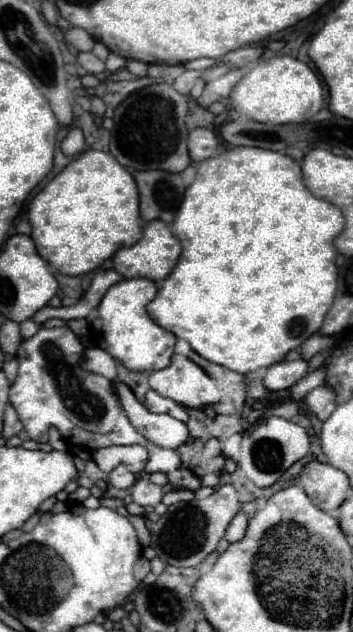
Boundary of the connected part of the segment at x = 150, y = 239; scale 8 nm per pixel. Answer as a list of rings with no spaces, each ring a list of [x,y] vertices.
[[[152,220],[152,222],[146,224],[144,236],[134,246],[122,248],[122,250],[118,250],[118,254],[114,254],[114,270],[122,278],[138,278],[138,276],[142,276],[142,278],[150,278],[154,282],[160,282],[176,266],[176,262],[180,258],[180,252],[182,252],[180,242],[174,238],[170,226],[164,224],[162,220]]]

